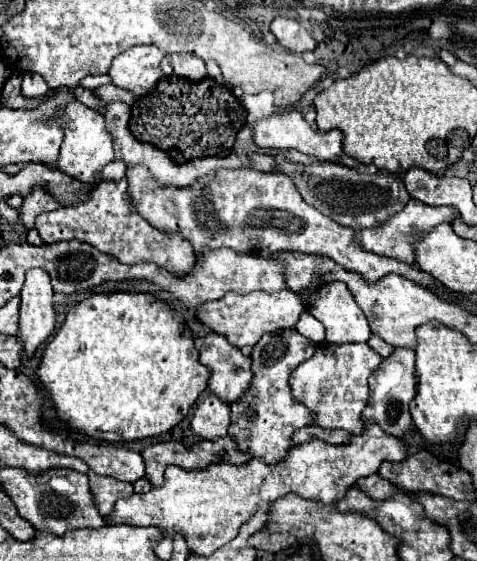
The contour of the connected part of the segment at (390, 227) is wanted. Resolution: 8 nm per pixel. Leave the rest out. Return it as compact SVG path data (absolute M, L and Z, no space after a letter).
M409 201L403 211L391 215L385 223L377 225L377 227L367 227L367 229L357 229L355 231L355 243L361 245L365 251L371 251L371 253L377 253L377 255L385 255L385 257L391 257L391 259L397 259L397 261L403 261L403 263L409 263L413 265L413 247L411 247L411 239L427 229L431 229L433 225L439 225L439 223L451 223L455 217L455 211L451 207L429 207L429 205L423 205L421 201Z

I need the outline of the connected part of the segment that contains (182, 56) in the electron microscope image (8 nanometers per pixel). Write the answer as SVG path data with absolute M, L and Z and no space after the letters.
M171 53L161 61L161 69L165 75L177 75L191 81L201 81L205 73L205 63L187 53Z

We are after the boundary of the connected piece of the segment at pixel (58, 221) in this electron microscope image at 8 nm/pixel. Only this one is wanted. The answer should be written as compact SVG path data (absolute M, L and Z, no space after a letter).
M101 181L95 185L89 201L71 207L71 209L55 209L49 213L41 213L35 221L35 229L39 231L45 243L57 243L63 239L81 239L103 253L117 257L121 263L139 265L139 263L155 263L161 269L167 269L175 277L185 277L193 269L195 253L191 245L179 235L165 235L159 229L151 227L141 215L133 211L127 181L119 183Z

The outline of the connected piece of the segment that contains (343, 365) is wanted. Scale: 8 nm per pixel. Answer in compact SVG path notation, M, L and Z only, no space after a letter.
M367 343L353 345L317 345L311 359L303 361L291 373L291 389L297 401L315 413L315 423L329 429L345 429L353 435L363 433L361 411L369 403L369 375L381 365L383 357L377 355Z

